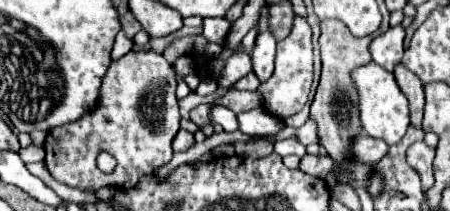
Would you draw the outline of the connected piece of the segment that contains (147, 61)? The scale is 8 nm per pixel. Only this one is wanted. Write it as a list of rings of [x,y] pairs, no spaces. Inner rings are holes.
[[[131,49],[121,59],[113,61],[103,79],[97,109],[83,115],[79,121],[47,133],[45,165],[53,179],[81,191],[97,193],[101,187],[133,189],[141,177],[155,175],[159,167],[173,159],[171,141],[179,131],[175,125],[179,125],[181,119],[175,89],[177,73],[173,65],[155,51]],[[101,151],[107,151],[117,159],[113,173],[99,171],[97,155]]]

